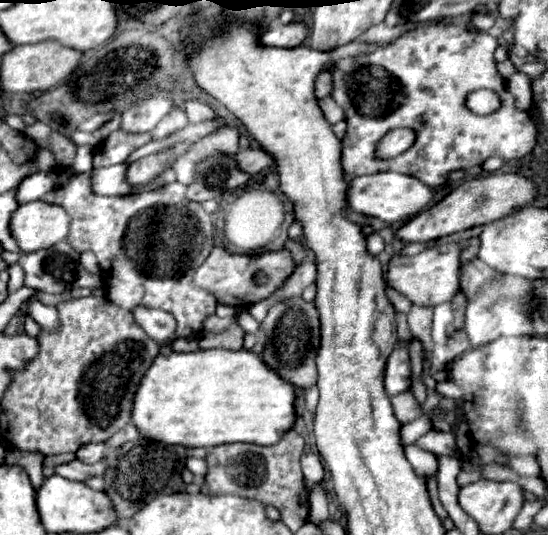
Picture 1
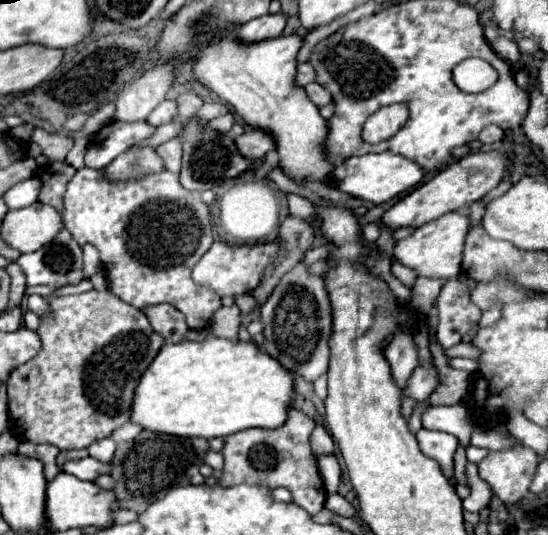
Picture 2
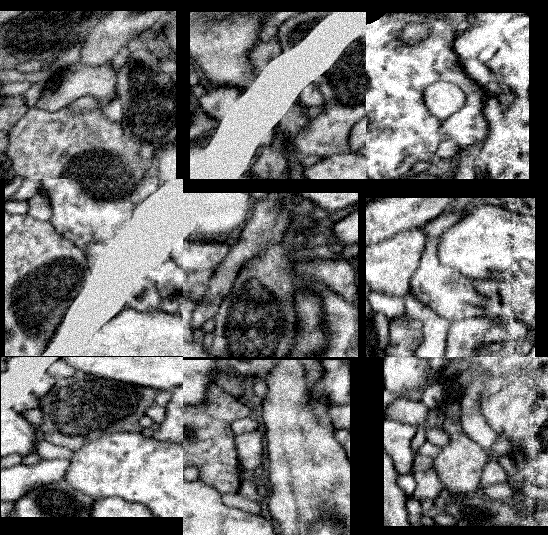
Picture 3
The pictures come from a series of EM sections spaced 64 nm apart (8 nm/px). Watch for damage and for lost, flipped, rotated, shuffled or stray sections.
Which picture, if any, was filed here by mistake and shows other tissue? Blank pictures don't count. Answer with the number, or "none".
none

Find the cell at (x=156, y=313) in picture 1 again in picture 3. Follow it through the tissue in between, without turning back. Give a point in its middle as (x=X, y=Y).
(x=140, y=294)

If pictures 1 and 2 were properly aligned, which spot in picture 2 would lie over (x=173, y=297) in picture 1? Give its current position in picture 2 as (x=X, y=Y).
(x=175, y=289)

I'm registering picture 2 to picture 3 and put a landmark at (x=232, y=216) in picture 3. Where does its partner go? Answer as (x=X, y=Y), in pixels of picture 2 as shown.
(x=264, y=221)

